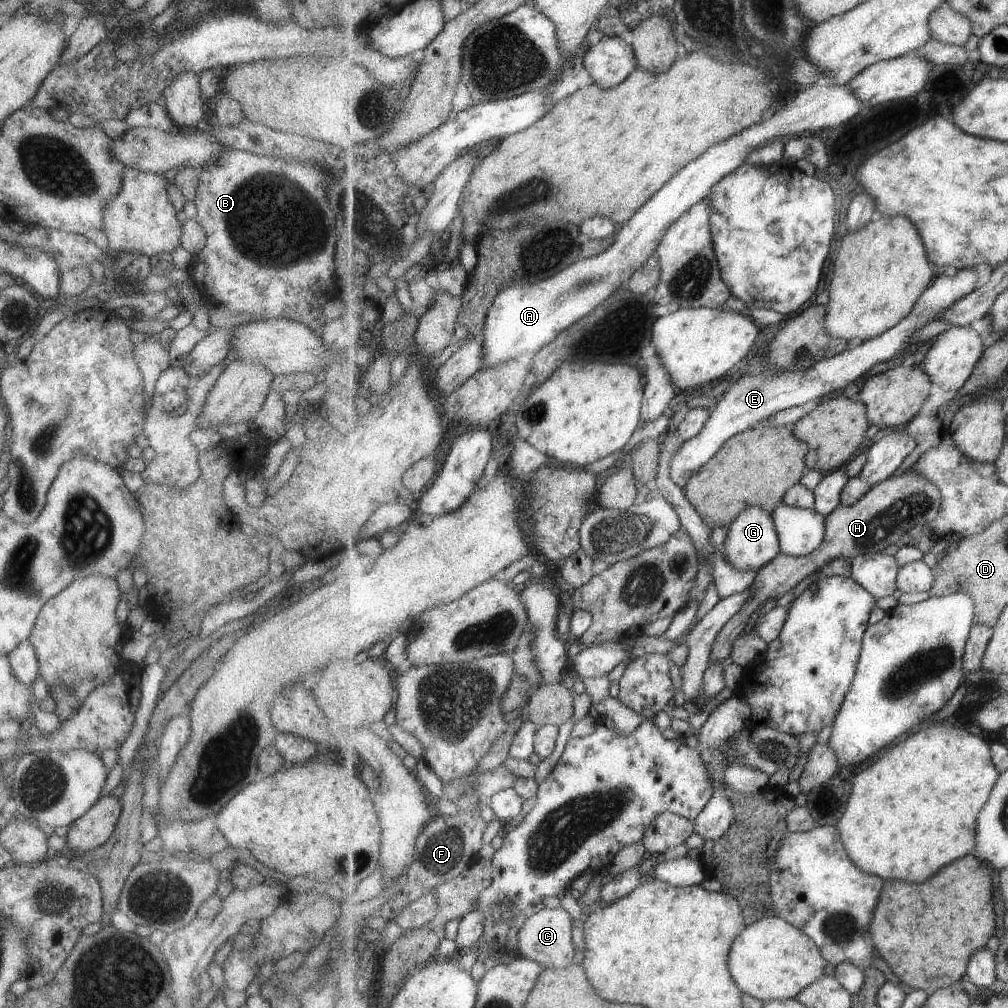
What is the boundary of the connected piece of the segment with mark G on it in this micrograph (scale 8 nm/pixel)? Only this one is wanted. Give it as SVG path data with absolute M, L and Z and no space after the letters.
M749 507L740 512L730 524L727 540L721 549L732 567L744 571L760 571L781 553L780 536L772 513L761 507Z

